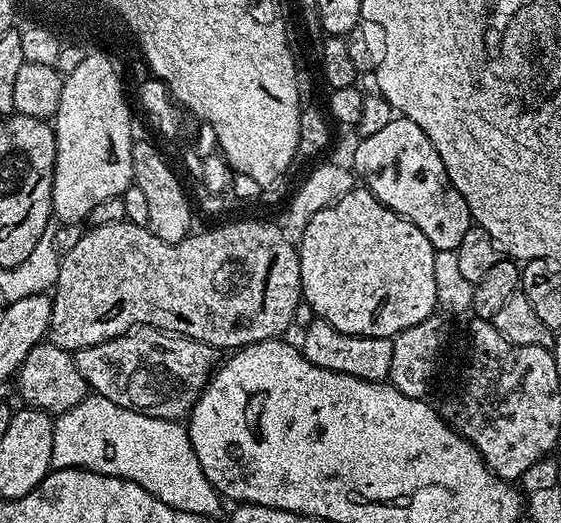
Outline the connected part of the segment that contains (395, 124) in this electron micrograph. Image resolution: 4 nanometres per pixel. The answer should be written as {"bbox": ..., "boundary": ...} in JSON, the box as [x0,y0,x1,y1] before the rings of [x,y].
{"bbox":[353,116,473,251],"boundary":[[[396,116],[389,124],[385,124],[385,128],[381,128],[381,132],[373,132],[373,136],[368,138],[359,138],[357,144],[359,147],[355,150],[353,170],[371,195],[402,218],[408,218],[410,222],[417,224],[417,228],[421,228],[421,232],[425,232],[425,236],[434,244],[436,251],[456,250],[465,237],[465,232],[469,232],[473,224],[471,213],[461,192],[453,188],[445,172],[445,164],[441,164],[441,156],[437,148],[433,148],[429,136],[425,136],[425,132],[421,132],[421,128],[413,124],[413,120]]]}

